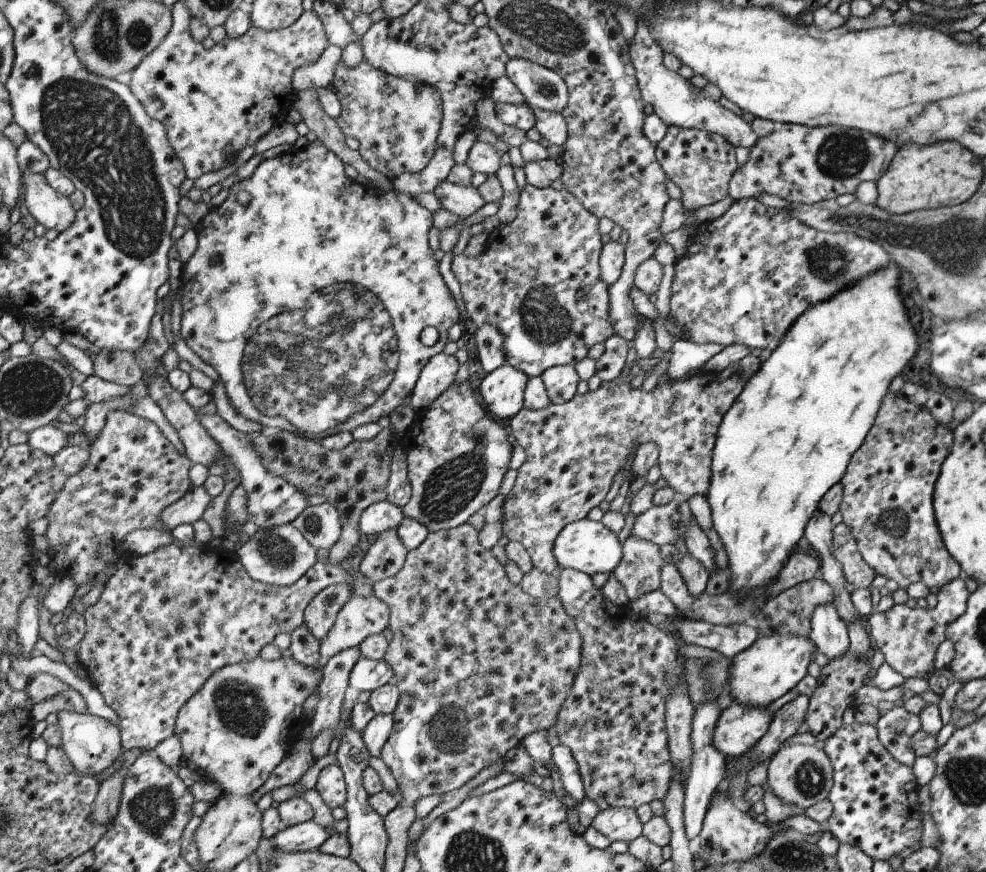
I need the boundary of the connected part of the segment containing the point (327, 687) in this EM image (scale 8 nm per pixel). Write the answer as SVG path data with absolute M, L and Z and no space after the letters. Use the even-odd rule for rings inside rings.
M358 647L339 652L326 663L319 691L319 701L311 719L311 740L321 730L337 726L342 712L344 692L349 686L349 676L353 666L361 657Z

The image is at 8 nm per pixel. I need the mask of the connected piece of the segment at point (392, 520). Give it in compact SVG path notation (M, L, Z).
M388 500L380 501L364 509L359 520L359 529L361 534L382 535L400 527L405 518L404 508Z

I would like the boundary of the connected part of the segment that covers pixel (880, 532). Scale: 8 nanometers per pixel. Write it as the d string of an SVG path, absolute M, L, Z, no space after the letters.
M889 391L883 398L874 426L862 446L852 455L840 482L843 497L839 510L843 522L857 540L858 550L875 574L881 574L887 580L896 580L902 588L907 589L912 582L920 580L928 588L940 588L962 575L961 566L952 558L942 540L933 507L935 484L953 442L953 431L948 429L948 424L939 423L925 406L908 401L901 392Z

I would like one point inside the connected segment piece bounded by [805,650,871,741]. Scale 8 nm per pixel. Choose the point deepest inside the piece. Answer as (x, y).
(842, 677)

